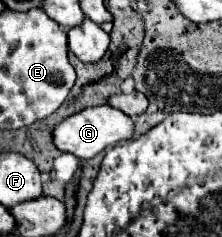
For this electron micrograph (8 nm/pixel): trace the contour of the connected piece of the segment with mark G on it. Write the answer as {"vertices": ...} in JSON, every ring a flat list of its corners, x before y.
{"vertices":[[104,104,104,106,84,108,82,112,68,116,54,128,52,134,54,134,54,144,58,146,58,150,70,152,70,154,78,156,80,160,88,160,88,158,94,158,96,154,100,154,104,148,116,146,118,142,132,138,134,120,128,118,124,112,112,108,110,104]]}

